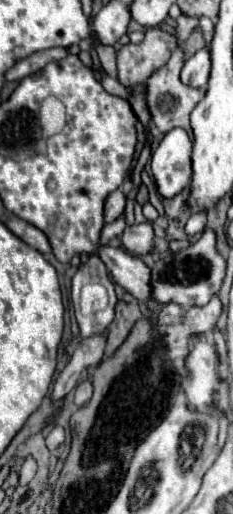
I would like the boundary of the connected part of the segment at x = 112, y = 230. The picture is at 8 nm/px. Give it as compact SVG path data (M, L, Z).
M121 216L121 218L117 218L115 222L111 222L111 224L105 224L103 226L103 230L101 230L101 238L99 238L99 244L103 246L103 244L109 244L113 238L117 238L121 232L123 232L123 228L125 228L127 224L125 224L125 218Z

